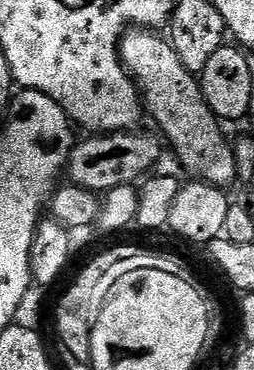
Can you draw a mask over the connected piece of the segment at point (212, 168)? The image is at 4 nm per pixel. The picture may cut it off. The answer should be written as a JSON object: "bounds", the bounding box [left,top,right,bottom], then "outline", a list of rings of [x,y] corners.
{"bounds":[118,27,236,187],"outline":[[[132,27],[123,34],[118,47],[123,67],[130,73],[131,80],[135,82],[146,112],[149,117],[151,113],[152,119],[159,124],[160,131],[158,130],[158,132],[162,134],[165,141],[165,136],[167,136],[166,144],[168,146],[171,144],[175,148],[180,163],[191,172],[192,178],[220,187],[236,184],[235,150],[229,137],[227,141],[226,135],[223,134],[224,126],[219,118],[211,110],[209,103],[205,103],[205,95],[199,86],[199,77],[189,72],[185,63],[181,63],[181,59],[177,59],[177,51],[171,45],[170,40],[166,36],[159,36],[163,35],[142,27]]]}

